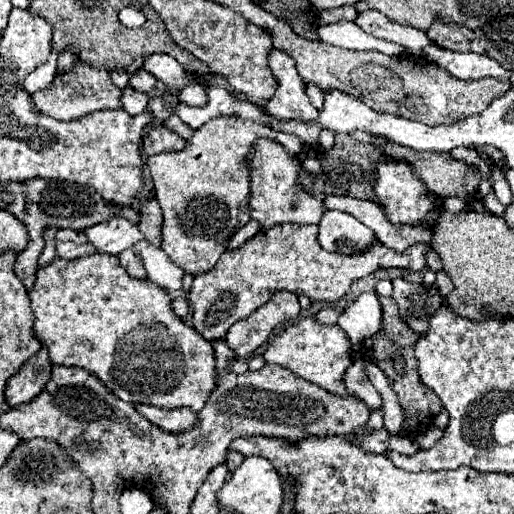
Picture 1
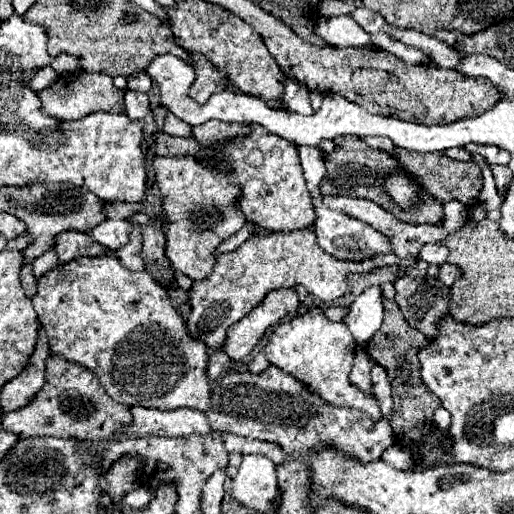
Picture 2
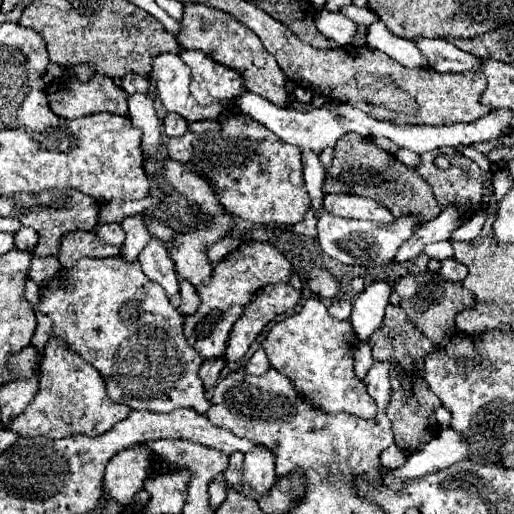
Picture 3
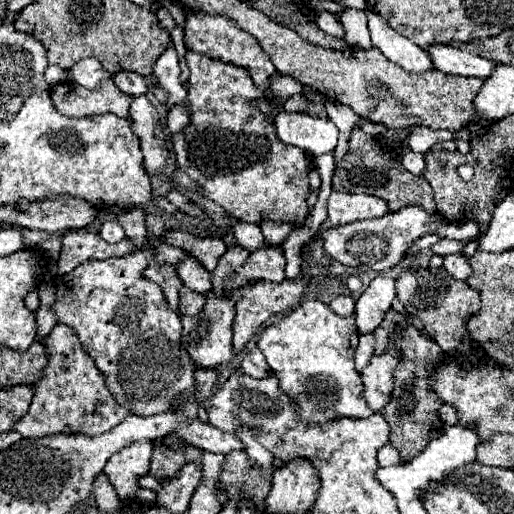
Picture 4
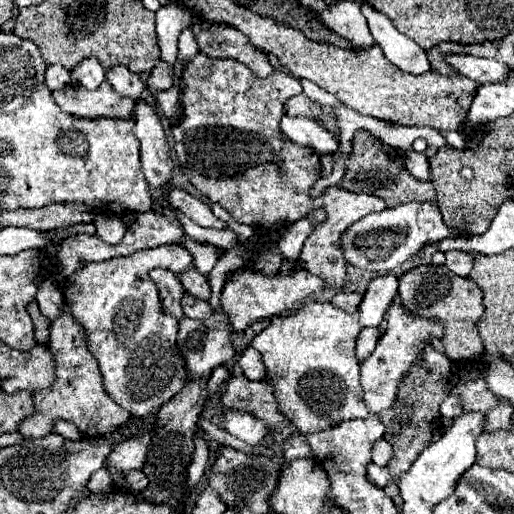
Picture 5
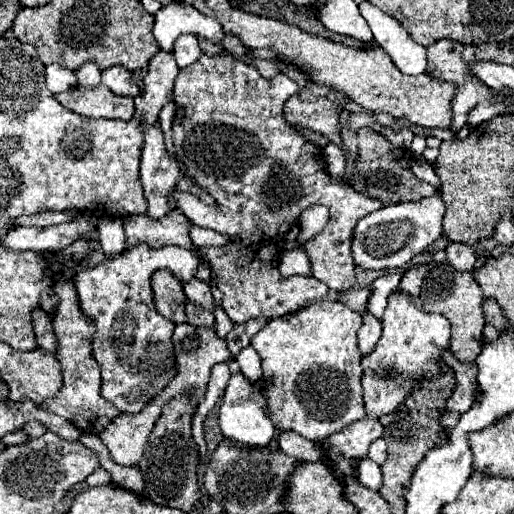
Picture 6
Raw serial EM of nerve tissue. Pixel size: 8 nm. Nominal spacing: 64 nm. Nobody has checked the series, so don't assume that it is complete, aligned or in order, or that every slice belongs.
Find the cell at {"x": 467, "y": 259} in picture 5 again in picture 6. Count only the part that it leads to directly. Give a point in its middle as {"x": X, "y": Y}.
{"x": 461, "y": 257}

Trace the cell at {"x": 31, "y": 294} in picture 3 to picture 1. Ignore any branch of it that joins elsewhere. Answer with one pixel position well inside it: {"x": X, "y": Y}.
{"x": 41, "y": 204}

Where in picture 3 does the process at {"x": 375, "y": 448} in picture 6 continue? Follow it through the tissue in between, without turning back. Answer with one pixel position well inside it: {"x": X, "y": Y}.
{"x": 393, "y": 458}

